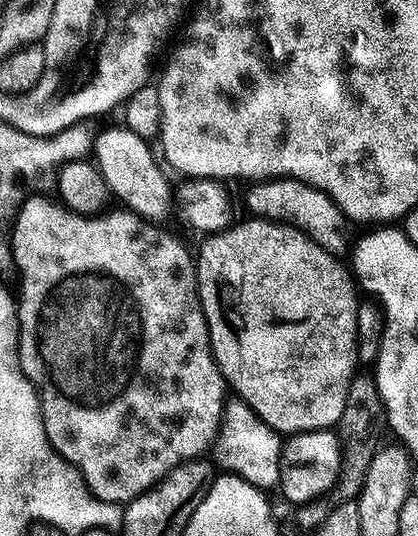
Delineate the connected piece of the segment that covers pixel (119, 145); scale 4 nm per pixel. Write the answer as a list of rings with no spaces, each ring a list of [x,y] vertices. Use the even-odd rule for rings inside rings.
[[[126,128],[103,130],[93,138],[93,161],[105,176],[107,187],[126,209],[148,220],[163,220],[173,210],[173,186],[163,175],[164,167],[151,155],[148,139],[129,132]]]

